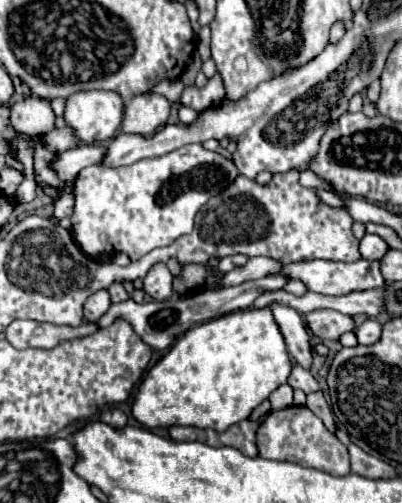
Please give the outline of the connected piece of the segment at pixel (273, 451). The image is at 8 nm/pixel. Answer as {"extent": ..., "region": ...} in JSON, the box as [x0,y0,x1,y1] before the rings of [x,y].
{"extent":[258,407,350,475],"region":[[[286,407],[282,411],[270,411],[268,419],[258,429],[258,451],[264,459],[274,461],[290,461],[300,467],[312,467],[324,471],[328,475],[348,475],[350,473],[350,459],[348,449],[342,445],[322,423],[318,415],[314,415],[308,407]]]}

